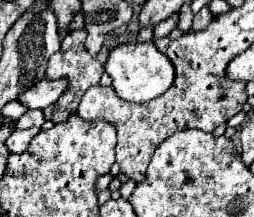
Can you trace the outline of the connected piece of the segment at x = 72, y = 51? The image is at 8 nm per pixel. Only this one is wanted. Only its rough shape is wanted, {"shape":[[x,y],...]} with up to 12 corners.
{"shape":[[83,29],[65,35],[49,59],[47,79],[69,87],[53,105],[53,123],[63,123],[103,65],[83,47]]}

